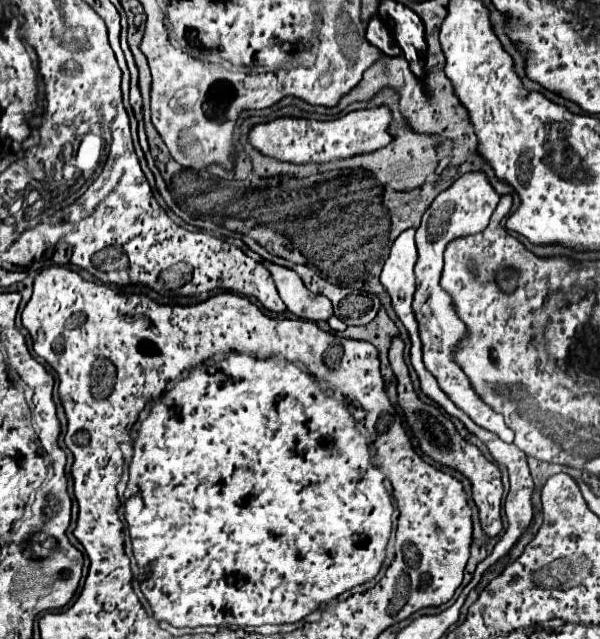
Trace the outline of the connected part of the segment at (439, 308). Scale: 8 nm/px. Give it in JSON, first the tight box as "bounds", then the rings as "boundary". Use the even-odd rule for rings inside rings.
{"bounds":[413,171,513,443],"boundary":[[[483,171],[465,173],[449,189],[441,191],[433,199],[433,203],[429,205],[429,209],[425,211],[425,215],[421,219],[417,235],[415,235],[419,259],[417,259],[417,265],[415,265],[417,291],[415,291],[415,297],[413,297],[413,313],[415,313],[417,325],[419,325],[423,363],[427,367],[427,371],[437,379],[443,393],[447,393],[447,397],[451,397],[451,401],[457,407],[461,407],[461,411],[465,411],[479,427],[483,427],[487,431],[493,431],[505,443],[513,443],[513,431],[505,425],[503,417],[499,413],[495,413],[489,405],[485,405],[475,395],[475,391],[469,385],[469,379],[465,377],[461,367],[451,359],[453,345],[461,337],[465,337],[467,329],[461,323],[461,319],[455,315],[449,295],[439,287],[439,277],[441,277],[441,269],[443,269],[443,251],[445,251],[447,243],[455,237],[473,235],[473,233],[483,231],[489,225],[489,219],[491,219],[497,203],[499,203],[499,195],[493,189],[493,185],[489,183],[487,173],[483,173]]]}

